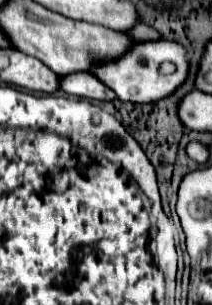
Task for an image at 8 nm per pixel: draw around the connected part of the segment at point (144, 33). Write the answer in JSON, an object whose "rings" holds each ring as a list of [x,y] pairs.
{"rings":[[[137,23],[137,25],[133,25],[129,31],[125,31],[129,37],[133,37],[133,39],[137,39],[137,41],[149,41],[149,39],[161,39],[159,37],[159,33],[155,31],[155,29],[151,29],[151,27],[147,27],[145,23]]]}

